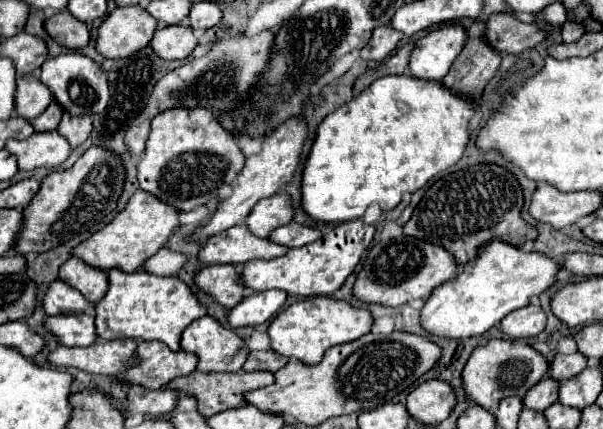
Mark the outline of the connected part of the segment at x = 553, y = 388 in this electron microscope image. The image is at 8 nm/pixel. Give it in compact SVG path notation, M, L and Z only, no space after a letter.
M545 377L535 387L529 389L529 393L523 397L523 403L527 409L545 411L547 407L551 407L557 401L557 391L559 391L559 383Z

